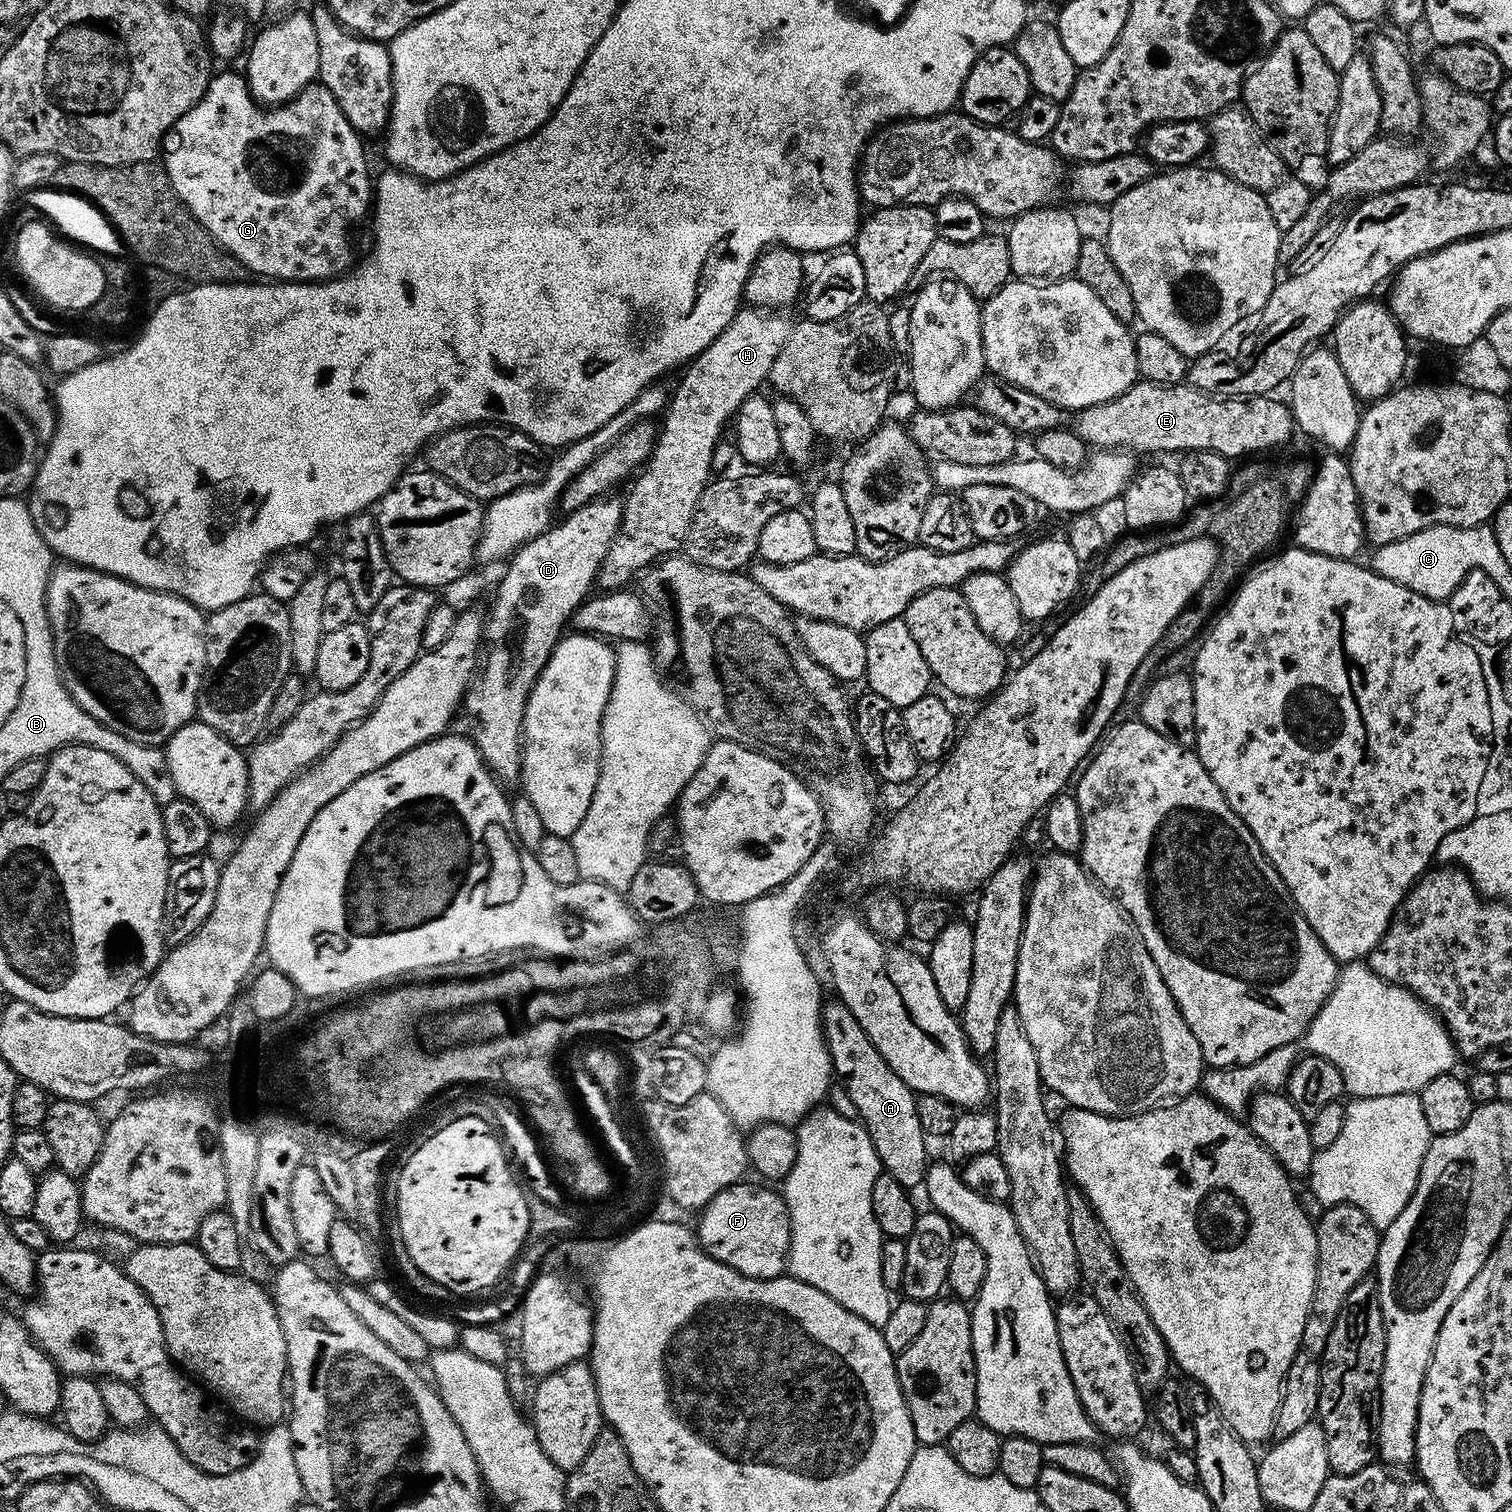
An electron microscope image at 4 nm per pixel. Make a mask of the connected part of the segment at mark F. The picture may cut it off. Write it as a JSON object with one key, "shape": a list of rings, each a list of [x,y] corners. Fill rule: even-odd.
{"shape":[[[749,1182],[735,1184],[714,1198],[703,1209],[698,1239],[700,1247],[725,1269],[733,1268],[752,1282],[777,1280],[785,1275],[792,1229],[784,1201],[779,1195],[755,1188]]]}

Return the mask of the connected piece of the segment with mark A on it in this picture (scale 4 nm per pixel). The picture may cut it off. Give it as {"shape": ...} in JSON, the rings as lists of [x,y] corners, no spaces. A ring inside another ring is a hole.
{"shape":[[[833,1000],[821,1011],[824,1038],[833,1060],[835,1073],[846,1080],[844,1086],[851,1098],[853,1109],[864,1119],[866,1135],[876,1149],[881,1165],[899,1178],[909,1190],[920,1188],[925,1179],[924,1142],[925,1123],[917,1093],[881,1056],[872,1039],[841,1000]]]}

